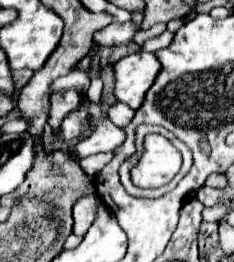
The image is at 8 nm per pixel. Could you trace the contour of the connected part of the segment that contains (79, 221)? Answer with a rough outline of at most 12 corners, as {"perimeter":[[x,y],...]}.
{"perimeter":[[95,196],[73,206],[73,232],[85,236],[95,218]]}

